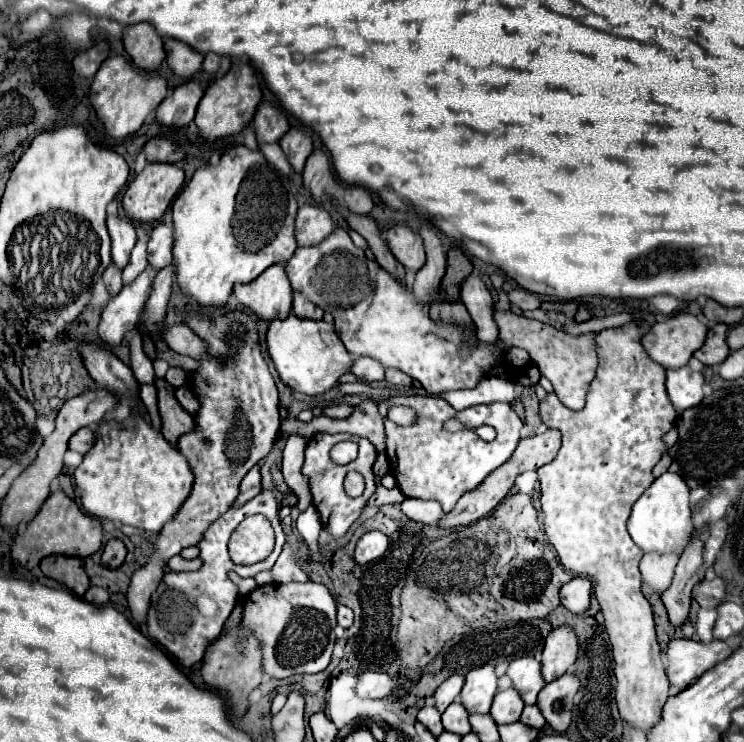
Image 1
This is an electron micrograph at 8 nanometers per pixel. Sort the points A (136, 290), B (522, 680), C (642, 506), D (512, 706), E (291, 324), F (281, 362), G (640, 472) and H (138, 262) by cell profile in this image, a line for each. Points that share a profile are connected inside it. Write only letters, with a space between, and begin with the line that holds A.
A
B
C
D
E F
G
H

